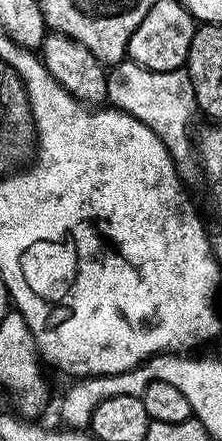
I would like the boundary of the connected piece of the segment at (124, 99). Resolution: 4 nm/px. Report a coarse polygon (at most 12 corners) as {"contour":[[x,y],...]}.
{"contour":[[185,67],[107,71],[108,102],[167,145],[182,183],[202,182]]}

